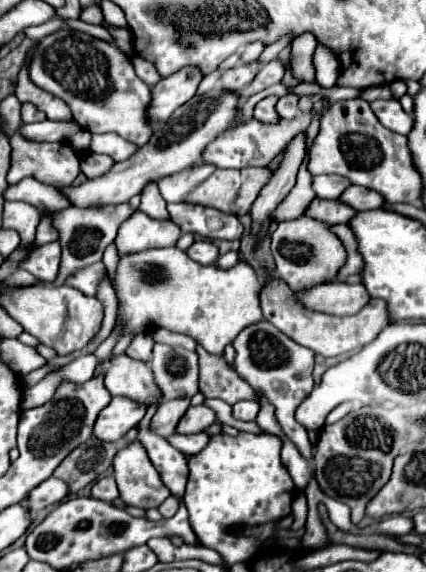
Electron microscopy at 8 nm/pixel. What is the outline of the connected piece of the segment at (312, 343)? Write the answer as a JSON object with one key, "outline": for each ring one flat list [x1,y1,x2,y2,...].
{"outline":[[276,273,262,277,260,301,262,301,262,313,266,321,270,321,274,327,278,327,296,343,310,347,314,353,322,357,336,357,354,349,362,349,364,345,374,341,386,325,390,325,390,317,388,317,390,311,388,311,386,301,382,299,370,299,366,307,362,307,356,315,350,315,350,317,336,317,336,315,308,311,300,303,294,301,292,291,286,289,284,281]]}

